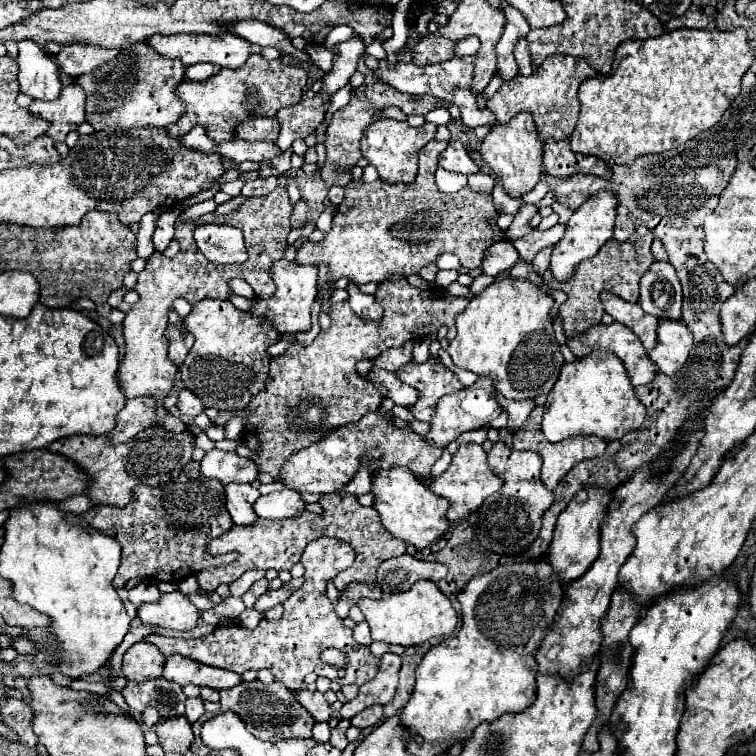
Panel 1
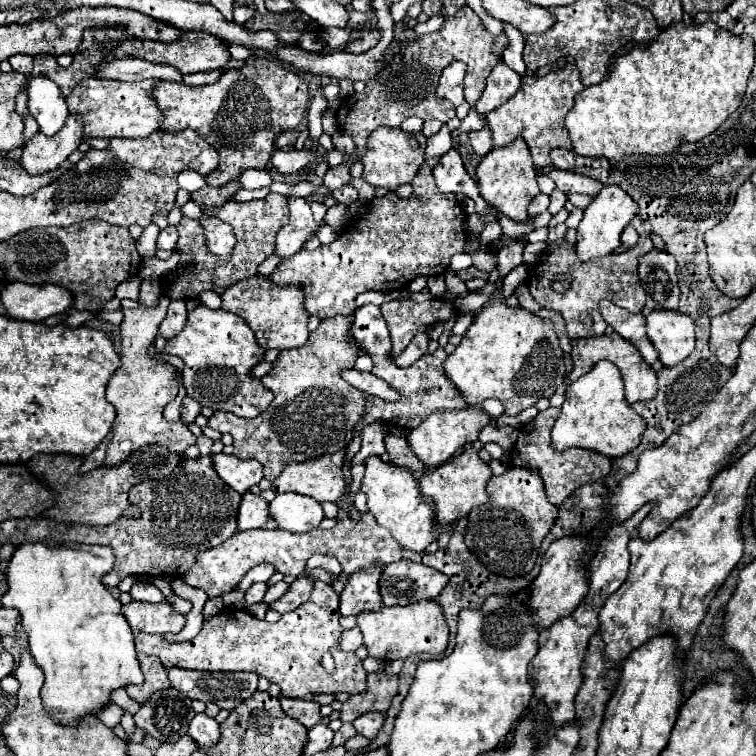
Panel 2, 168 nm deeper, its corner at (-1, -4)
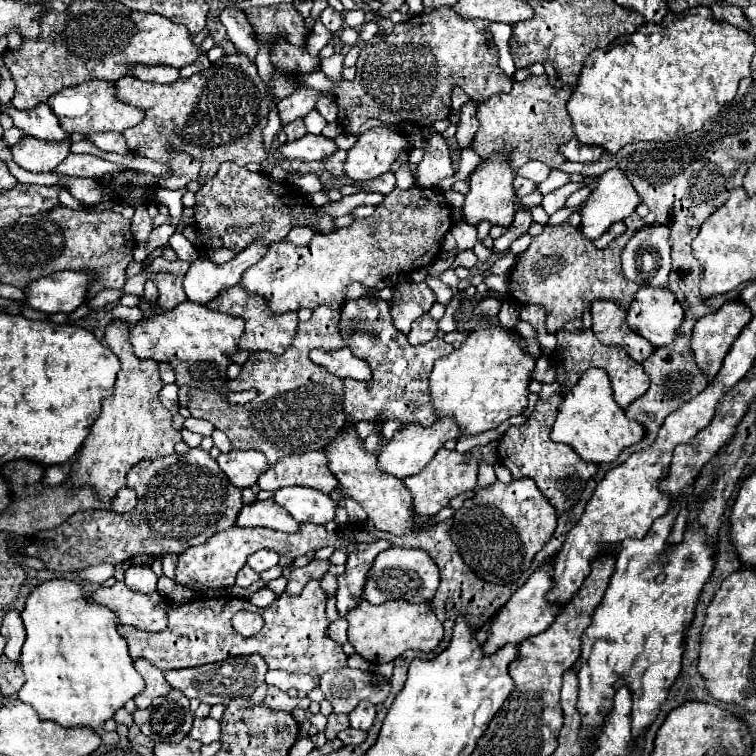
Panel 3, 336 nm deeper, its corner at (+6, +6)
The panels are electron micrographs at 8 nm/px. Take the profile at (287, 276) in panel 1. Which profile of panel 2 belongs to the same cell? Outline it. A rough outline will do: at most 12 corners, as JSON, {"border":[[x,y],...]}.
{"border":[[268,276],[222,292],[262,348],[308,340],[304,288]]}

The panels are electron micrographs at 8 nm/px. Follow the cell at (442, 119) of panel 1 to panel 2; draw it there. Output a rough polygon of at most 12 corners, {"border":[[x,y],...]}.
{"border":[[444,124],[427,139],[424,158],[443,156],[452,147],[450,128]]}

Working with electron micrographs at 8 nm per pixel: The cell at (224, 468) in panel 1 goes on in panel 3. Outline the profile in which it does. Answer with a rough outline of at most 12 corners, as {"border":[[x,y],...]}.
{"border":[[231,450],[217,458],[237,488],[251,488],[269,468],[257,450]]}

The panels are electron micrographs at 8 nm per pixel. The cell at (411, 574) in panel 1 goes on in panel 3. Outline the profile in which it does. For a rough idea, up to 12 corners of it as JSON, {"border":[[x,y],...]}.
{"border":[[423,548],[381,552],[363,586],[371,604],[431,602],[439,568]]}

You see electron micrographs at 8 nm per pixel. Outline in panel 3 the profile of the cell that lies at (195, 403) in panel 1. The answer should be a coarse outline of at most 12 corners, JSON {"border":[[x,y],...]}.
{"border":[[167,384],[159,400],[171,414],[179,412],[177,384]]}

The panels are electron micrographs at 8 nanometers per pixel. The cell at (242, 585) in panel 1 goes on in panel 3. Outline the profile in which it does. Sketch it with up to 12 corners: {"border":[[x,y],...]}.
{"border":[[259,550],[247,560],[255,572],[279,564],[279,554]]}

